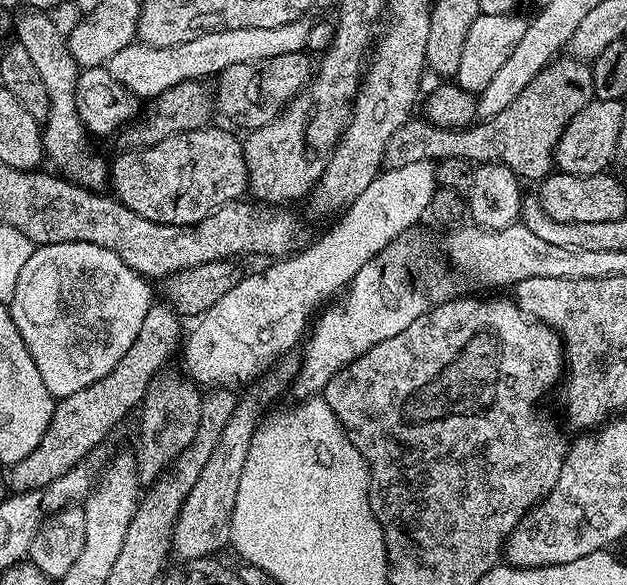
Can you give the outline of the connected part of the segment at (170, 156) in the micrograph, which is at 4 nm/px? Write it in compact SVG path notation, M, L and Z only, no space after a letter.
M208 125L196 131L170 135L165 137L165 141L157 141L157 145L152 147L124 150L124 155L117 156L115 163L113 159L109 167L109 187L114 198L133 209L133 213L141 213L141 217L149 221L182 227L200 223L219 207L242 200L248 190L249 180L240 136L230 135L229 132L215 126Z

